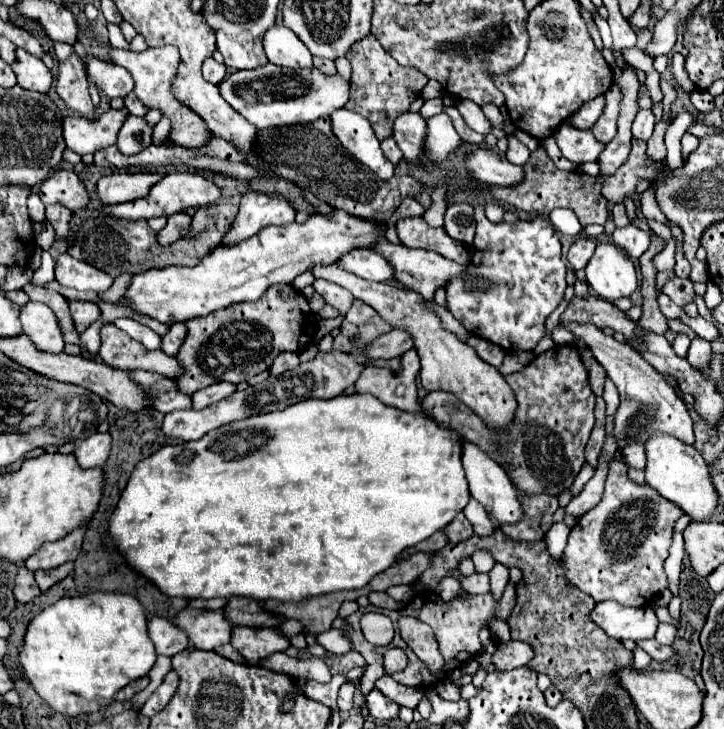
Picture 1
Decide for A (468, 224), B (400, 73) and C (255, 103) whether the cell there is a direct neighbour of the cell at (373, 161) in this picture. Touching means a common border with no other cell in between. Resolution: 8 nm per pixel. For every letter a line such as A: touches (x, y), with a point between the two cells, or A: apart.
A: apart
B: touches (366, 119)
C: touches (336, 109)

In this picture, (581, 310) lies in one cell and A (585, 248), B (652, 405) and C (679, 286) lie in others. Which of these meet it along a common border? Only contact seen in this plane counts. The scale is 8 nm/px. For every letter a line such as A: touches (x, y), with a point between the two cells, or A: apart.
A: apart
B: touches (585, 323)
C: apart

